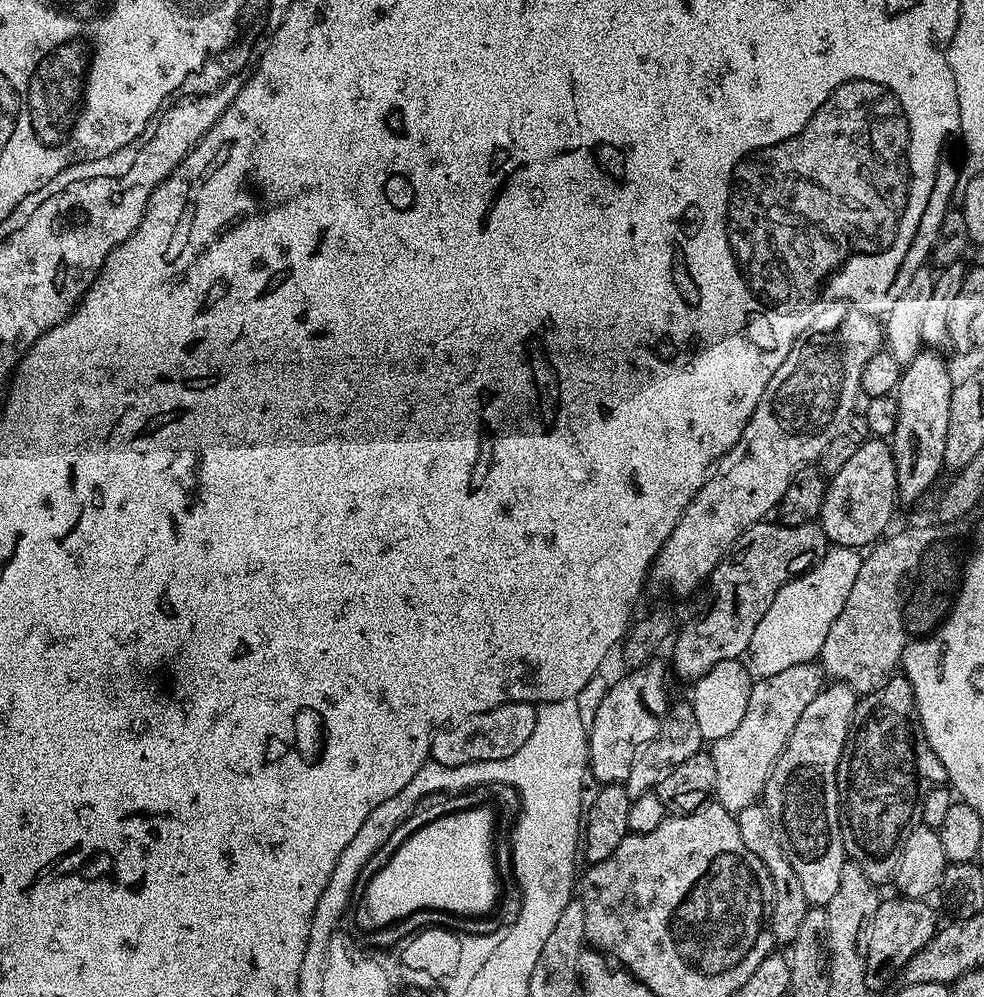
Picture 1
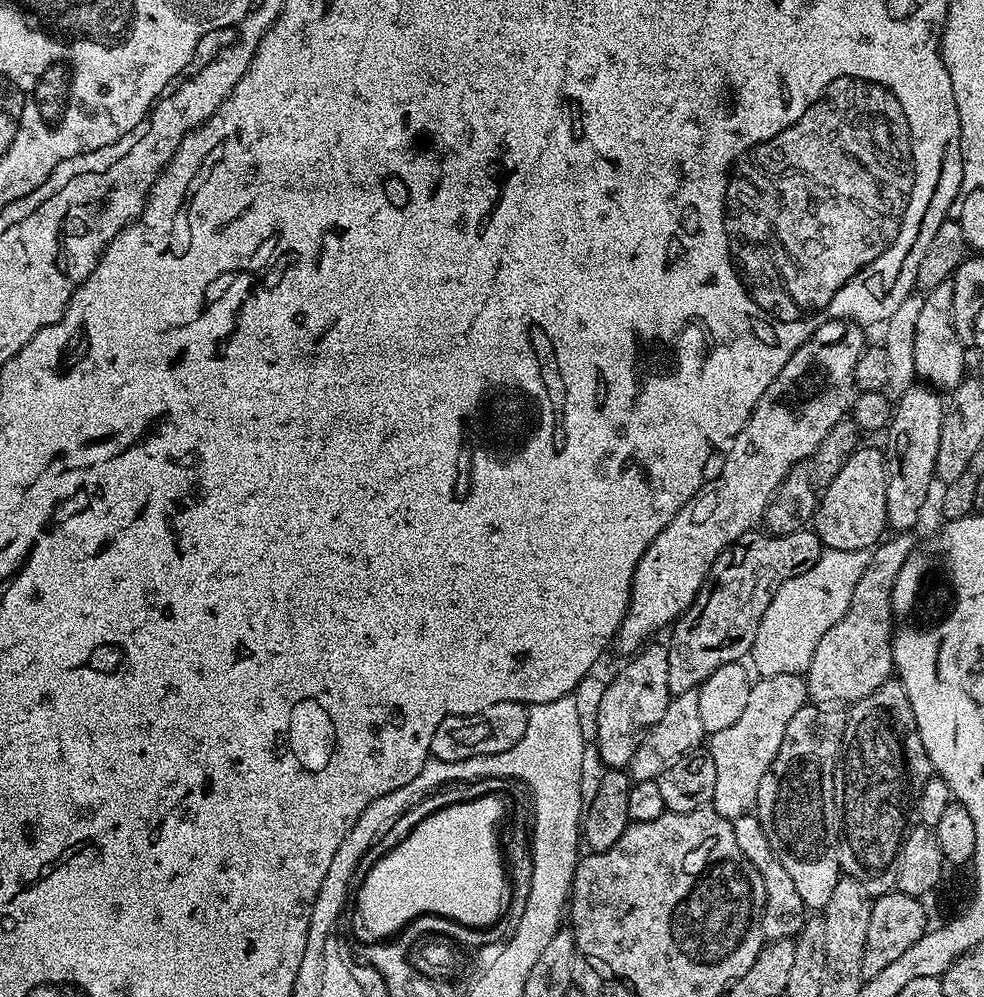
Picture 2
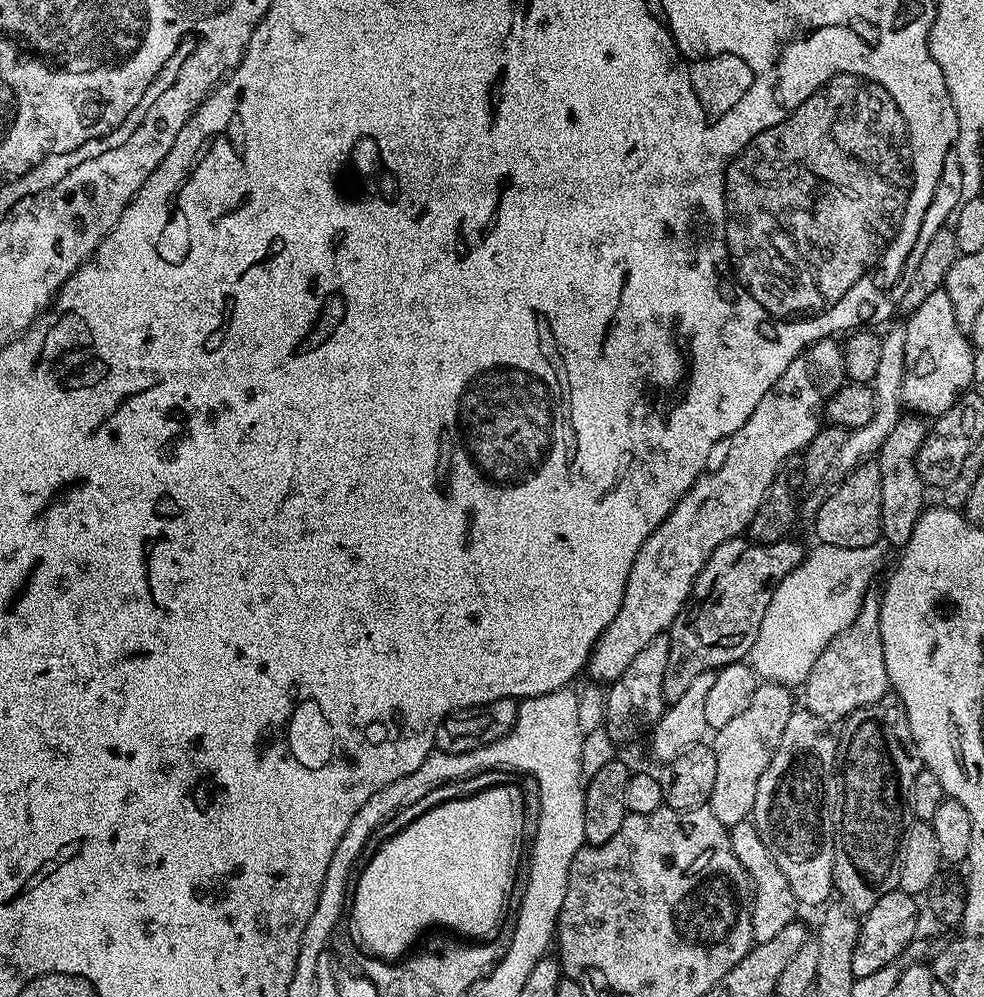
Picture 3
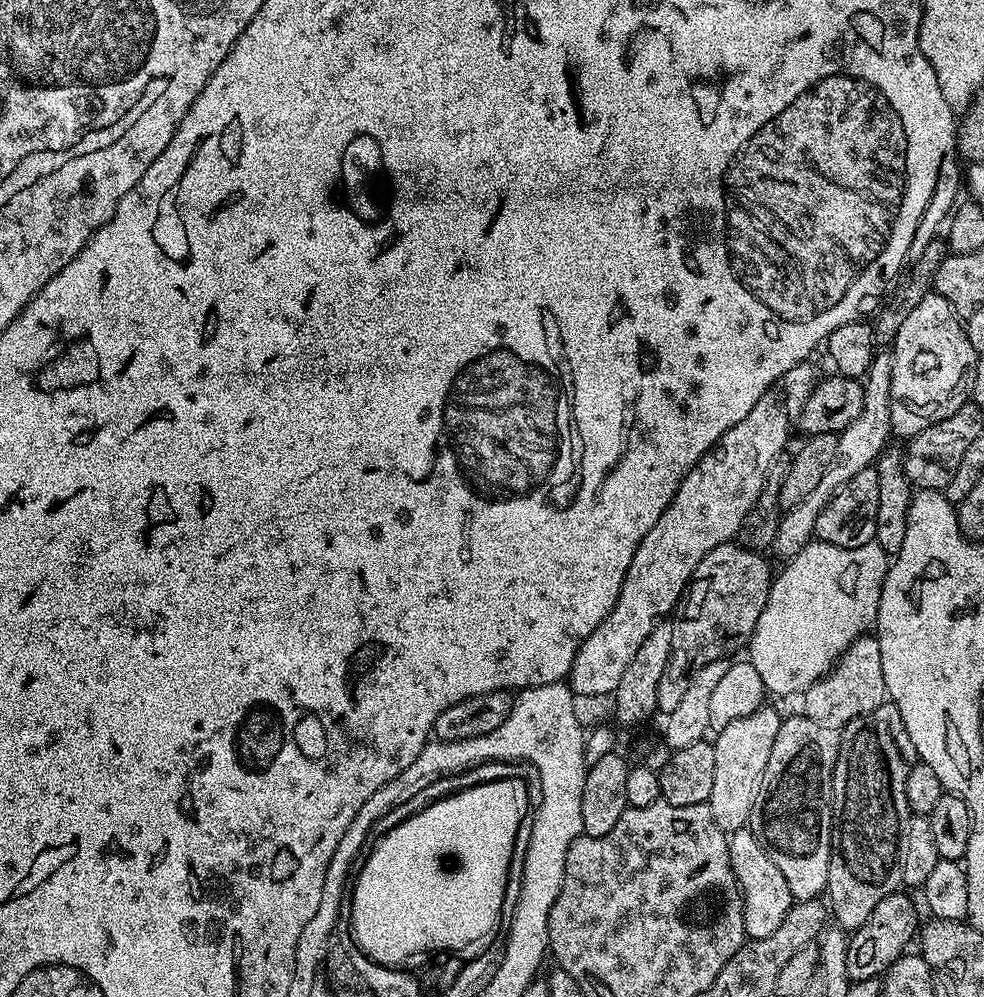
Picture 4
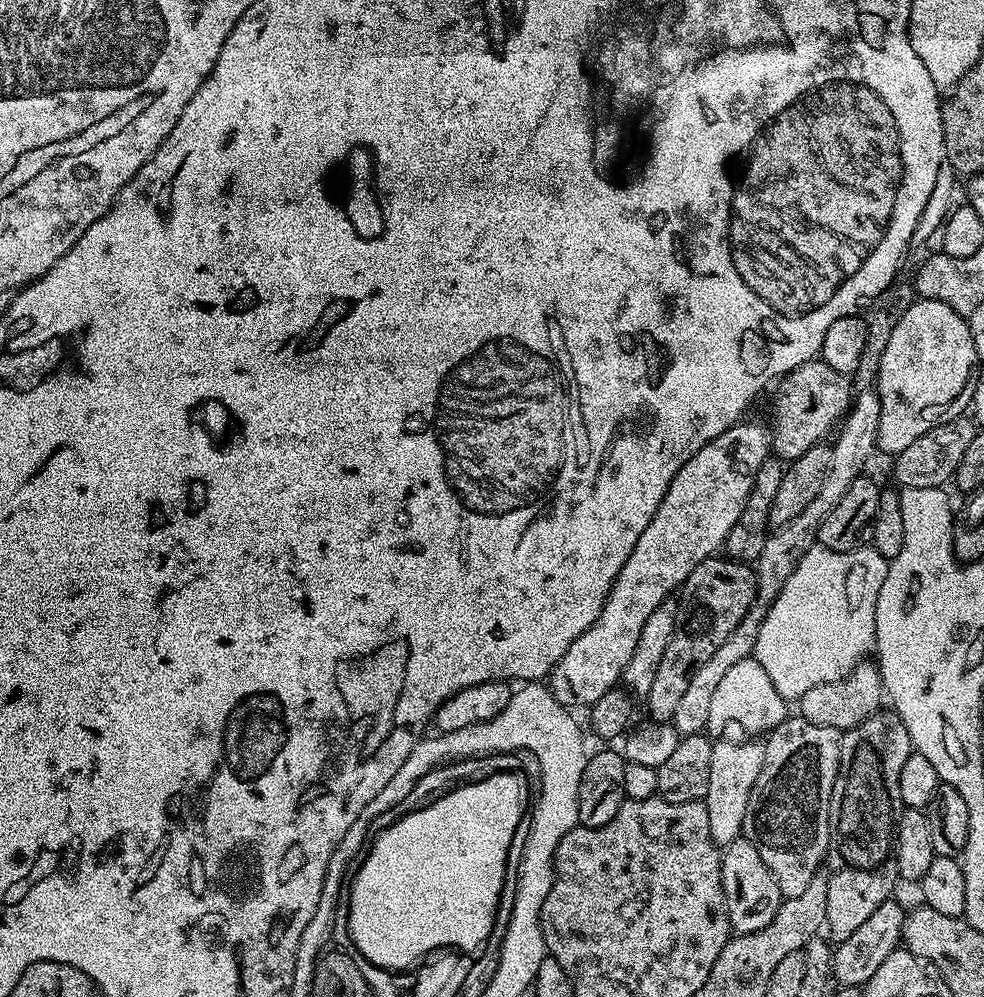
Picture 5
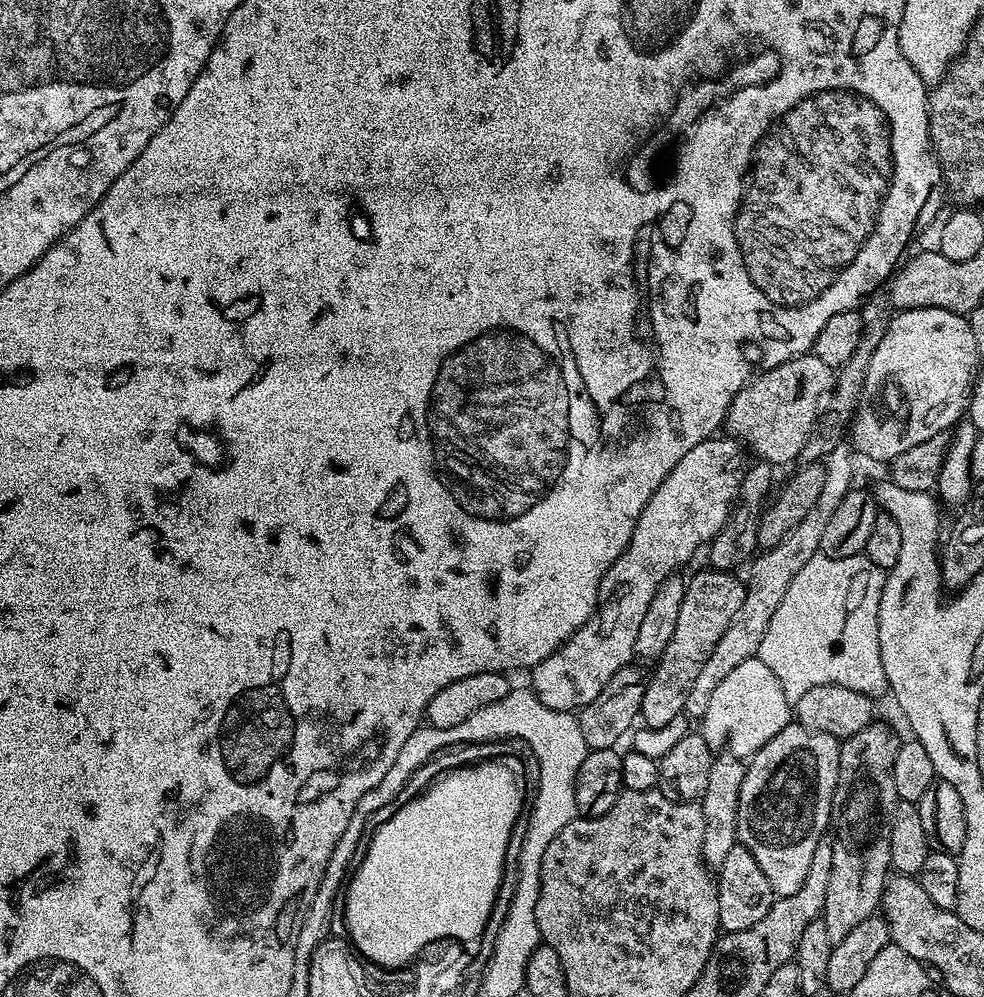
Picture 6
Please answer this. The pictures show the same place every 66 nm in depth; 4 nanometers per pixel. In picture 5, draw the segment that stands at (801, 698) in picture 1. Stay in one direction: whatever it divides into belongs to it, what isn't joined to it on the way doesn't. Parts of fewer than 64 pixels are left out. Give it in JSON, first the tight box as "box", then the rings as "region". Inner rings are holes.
{"box":[703,738,763,846],"region":[[[756,738],[744,739],[748,740],[717,739],[710,750],[710,786],[706,786],[703,801],[706,818],[710,818],[710,838],[718,846],[734,842],[734,838],[742,835],[746,802],[750,802],[750,790],[754,790],[754,782],[758,782],[758,770],[762,770],[763,743]]]}

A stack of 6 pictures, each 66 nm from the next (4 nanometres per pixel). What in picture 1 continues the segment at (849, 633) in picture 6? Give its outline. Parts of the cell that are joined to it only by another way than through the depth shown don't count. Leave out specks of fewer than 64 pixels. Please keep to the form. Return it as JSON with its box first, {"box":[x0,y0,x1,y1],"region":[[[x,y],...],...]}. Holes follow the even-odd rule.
{"box":[747,547,861,677],"region":[[[829,547],[817,564],[781,586],[778,594],[774,594],[774,602],[770,602],[770,610],[762,614],[754,638],[750,638],[747,655],[752,656],[750,668],[757,677],[782,674],[782,670],[790,670],[790,666],[810,664],[819,657],[826,634],[853,589],[861,559],[861,553],[855,548]]]}

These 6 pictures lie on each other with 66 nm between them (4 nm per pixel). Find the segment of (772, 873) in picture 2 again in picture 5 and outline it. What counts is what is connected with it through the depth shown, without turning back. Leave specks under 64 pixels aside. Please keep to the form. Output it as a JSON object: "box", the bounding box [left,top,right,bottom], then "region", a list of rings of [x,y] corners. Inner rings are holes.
{"box":[720,834,782,934],"region":[[[742,834],[734,838],[734,842],[723,845],[720,869],[726,910],[733,933],[750,934],[754,930],[762,930],[762,926],[770,926],[770,922],[774,922],[774,914],[778,914],[782,897],[774,874],[770,874],[770,866],[762,862],[762,854],[758,854],[754,842],[750,842]]]}

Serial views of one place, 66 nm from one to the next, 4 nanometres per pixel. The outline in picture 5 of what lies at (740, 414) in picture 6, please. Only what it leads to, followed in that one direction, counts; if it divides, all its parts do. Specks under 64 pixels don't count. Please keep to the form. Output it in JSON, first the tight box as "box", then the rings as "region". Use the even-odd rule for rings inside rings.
{"box":[770,358,854,462],"region":[[[819,358],[815,360],[807,360],[805,364],[803,364],[802,366],[798,366],[794,371],[787,372],[785,376],[780,377],[778,383],[775,385],[775,388],[776,388],[776,432],[774,428],[774,435],[771,437],[770,440],[770,448],[771,451],[775,453],[775,455],[779,457],[781,461],[784,462],[791,462],[793,460],[796,460],[802,454],[806,454],[806,450],[810,450],[812,447],[815,446],[815,444],[821,443],[821,441],[825,439],[824,435],[826,435],[827,432],[831,430],[832,423],[834,423],[833,424],[834,428],[834,425],[837,422],[843,421],[844,417],[847,416],[848,410],[849,408],[851,408],[852,401],[854,399],[854,385],[851,379],[849,379],[849,377],[845,375],[845,373],[839,372],[838,370],[834,370],[834,366],[826,366],[826,362]]]}

